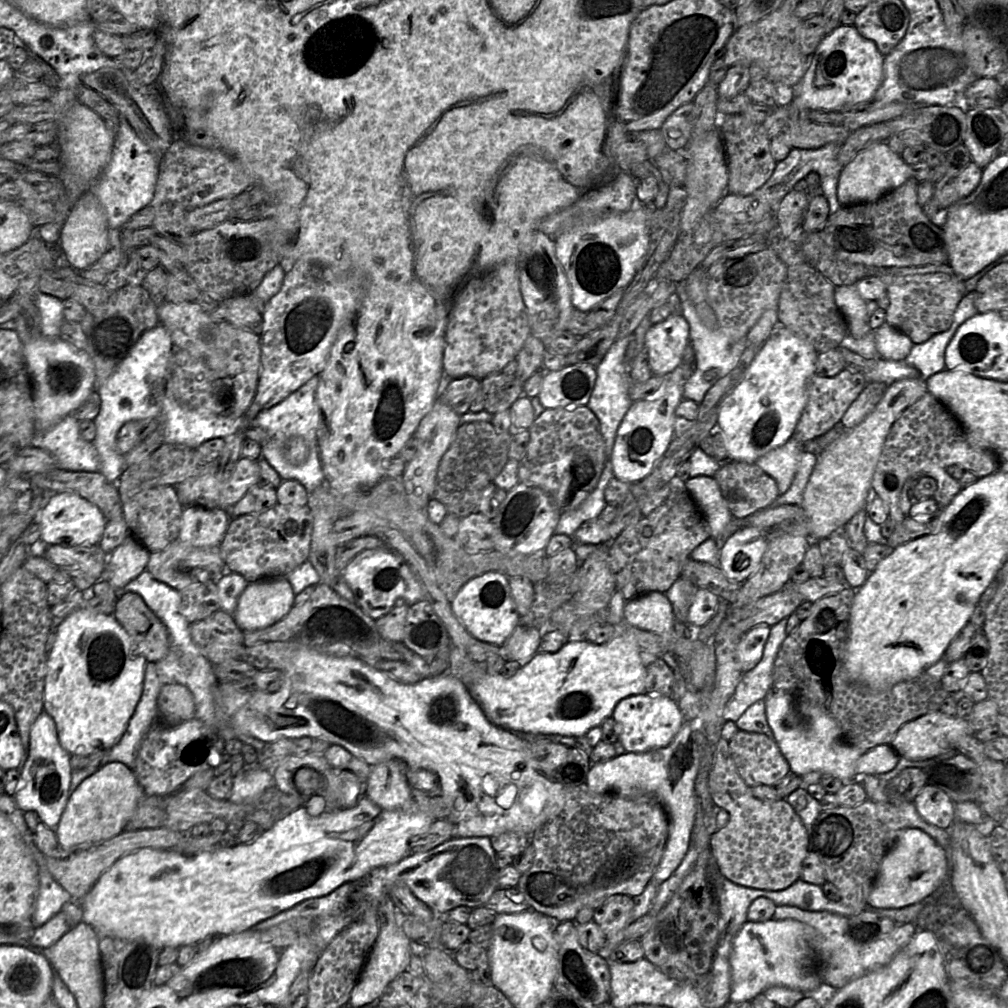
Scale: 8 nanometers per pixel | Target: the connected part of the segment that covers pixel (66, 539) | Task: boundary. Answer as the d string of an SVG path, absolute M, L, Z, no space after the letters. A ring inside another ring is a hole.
M53 493L37 518L41 527L41 542L45 545L90 546L102 538L107 519L99 507L77 494Z

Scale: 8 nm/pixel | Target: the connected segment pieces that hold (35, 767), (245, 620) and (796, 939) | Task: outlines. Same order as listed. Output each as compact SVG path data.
M42 711L30 730L28 756L21 768L19 785L13 796L17 807L23 812L36 812L42 823L56 829L70 797L71 772L70 754L59 743L55 722Z
M286 577L249 583L232 615L243 632L264 629L289 613L294 607L294 598L295 593Z
M796 920L747 921L732 942L730 1001L751 1002L773 986L796 989L806 995L816 990L823 983L816 967L817 935L816 930Z

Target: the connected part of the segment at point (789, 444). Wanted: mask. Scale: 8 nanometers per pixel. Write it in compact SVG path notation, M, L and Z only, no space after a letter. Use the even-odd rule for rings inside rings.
M791 437L782 446L767 452L756 460L755 464L764 470L767 474L769 474L772 478L774 478L777 483L780 495L785 493L785 491L791 485L803 450L803 444L797 441L794 437Z

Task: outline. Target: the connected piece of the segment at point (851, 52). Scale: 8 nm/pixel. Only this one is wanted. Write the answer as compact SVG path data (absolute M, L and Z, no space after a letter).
M839 25L827 34L812 53L808 68L795 90L793 104L798 109L845 110L856 104L872 103L883 80L884 55L854 25Z

